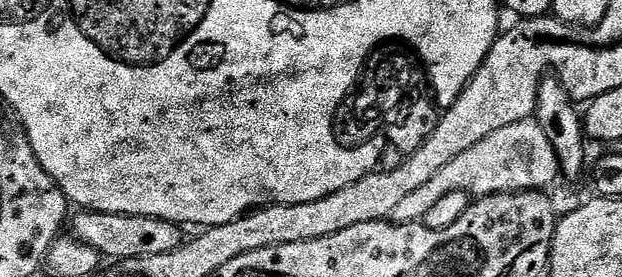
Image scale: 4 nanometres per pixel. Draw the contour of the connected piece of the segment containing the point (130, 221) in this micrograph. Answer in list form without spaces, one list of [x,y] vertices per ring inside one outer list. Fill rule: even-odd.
[[[82,210],[81,215],[72,216],[72,238],[80,243],[91,245],[91,249],[97,251],[98,256],[109,259],[138,259],[144,255],[155,253],[167,253],[171,249],[180,247],[183,242],[182,228],[178,224],[166,219],[156,219],[146,215],[104,215],[101,211]]]

